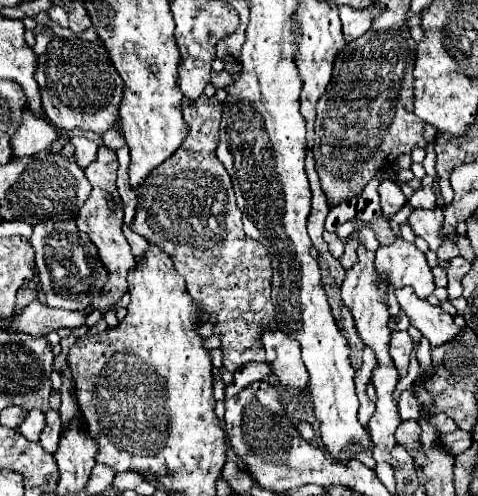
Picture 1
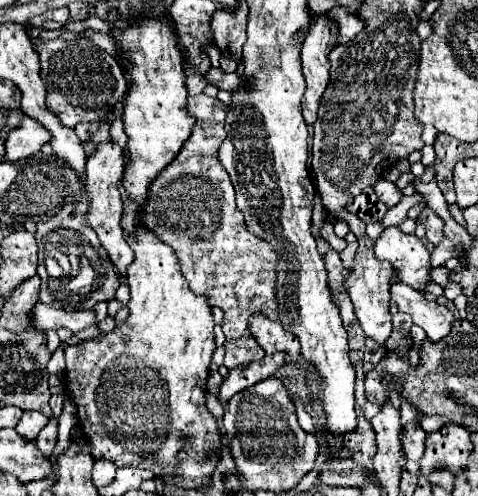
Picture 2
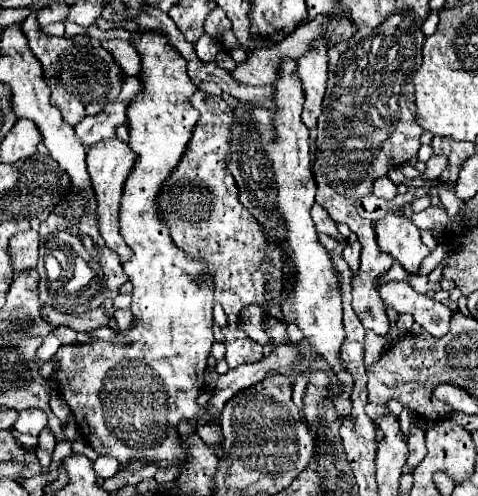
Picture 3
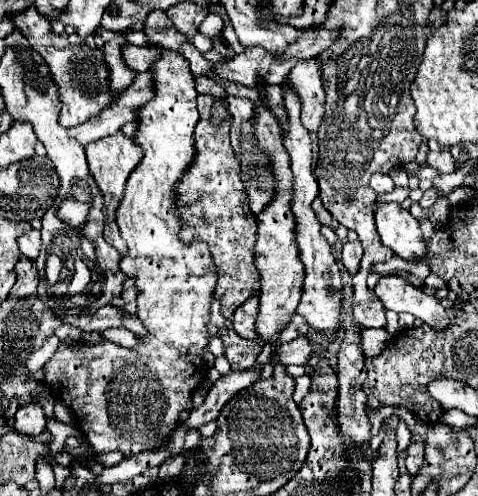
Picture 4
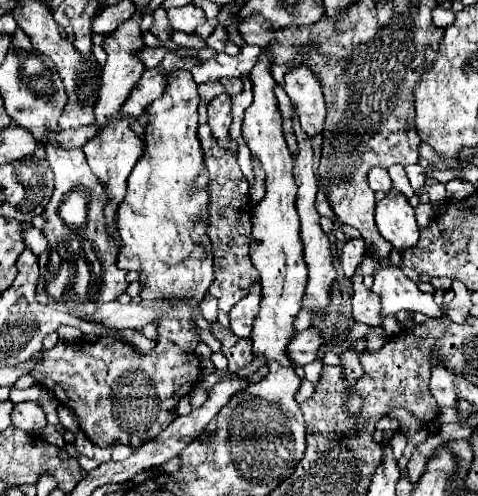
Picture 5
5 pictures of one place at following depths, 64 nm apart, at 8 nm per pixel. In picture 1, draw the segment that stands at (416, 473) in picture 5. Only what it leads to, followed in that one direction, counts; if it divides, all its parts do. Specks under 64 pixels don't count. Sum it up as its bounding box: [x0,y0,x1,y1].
[396,420,420,452]

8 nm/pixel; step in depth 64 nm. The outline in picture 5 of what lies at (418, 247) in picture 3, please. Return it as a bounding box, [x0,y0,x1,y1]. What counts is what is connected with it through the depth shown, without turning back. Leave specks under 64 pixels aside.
[376,186,418,250]

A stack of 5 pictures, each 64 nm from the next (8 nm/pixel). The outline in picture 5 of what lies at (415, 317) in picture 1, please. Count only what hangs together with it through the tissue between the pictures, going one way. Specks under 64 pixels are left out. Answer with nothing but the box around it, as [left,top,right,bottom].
[372,266,442,318]

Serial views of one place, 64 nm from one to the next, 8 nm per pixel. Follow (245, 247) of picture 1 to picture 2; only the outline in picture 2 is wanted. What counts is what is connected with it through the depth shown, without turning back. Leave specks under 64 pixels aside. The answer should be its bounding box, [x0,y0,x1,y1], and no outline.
[142,94,278,370]

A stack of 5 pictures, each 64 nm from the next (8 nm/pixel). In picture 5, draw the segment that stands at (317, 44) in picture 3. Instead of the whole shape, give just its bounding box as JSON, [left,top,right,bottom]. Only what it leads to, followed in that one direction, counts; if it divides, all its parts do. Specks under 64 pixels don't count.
[284,68,326,138]

